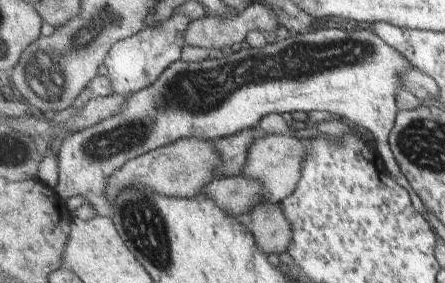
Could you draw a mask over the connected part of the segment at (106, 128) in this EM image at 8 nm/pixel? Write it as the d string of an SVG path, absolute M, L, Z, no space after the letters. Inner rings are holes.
M328 25L325 29L312 29L306 32L299 32L298 34L291 34L291 37L285 38L284 40L279 40L274 44L267 44L265 47L251 48L248 46L242 46L241 48L236 48L233 53L226 55L222 58L206 59L202 62L187 62L183 60L176 61L173 65L170 65L163 73L156 79L156 82L141 91L135 92L129 97L128 101L123 105L122 111L116 114L112 118L102 120L99 125L91 127L91 129L81 130L81 133L73 135L73 137L67 137L65 143L63 143L63 153L59 155L59 161L61 161L61 170L59 171L59 180L57 185L54 187L55 191L59 197L63 198L65 201L69 197L75 195L81 195L84 199L94 207L98 215L101 216L113 216L113 203L112 199L108 196L108 193L102 189L99 181L96 178L103 176L105 178L112 175L117 170L120 170L124 165L132 159L139 157L140 155L149 153L149 151L156 150L157 148L175 143L183 138L203 138L206 140L216 140L219 138L224 138L240 131L254 128L260 125L260 121L269 114L281 114L292 111L304 111L309 113L313 110L319 110L322 112L329 112L330 114L335 114L344 119L345 122L355 125L361 125L368 131L372 132L372 135L376 139L376 147L380 156L384 159L385 165L389 170L389 173L393 176L393 179L397 180L409 193L411 193L411 201L415 205L415 209L419 213L425 212L425 207L420 201L420 198L415 193L415 191L410 187L409 180L405 177L399 162L394 156L393 150L390 146L390 133L395 125L395 117L397 117L398 105L397 96L400 91L403 90L402 76L405 75L411 69L415 69L414 65L410 63L409 59L405 57L399 50L396 50L392 45L389 45L386 41L383 41L379 35L374 31L370 30L353 30L351 32L345 31L345 29L337 29L334 25Z

